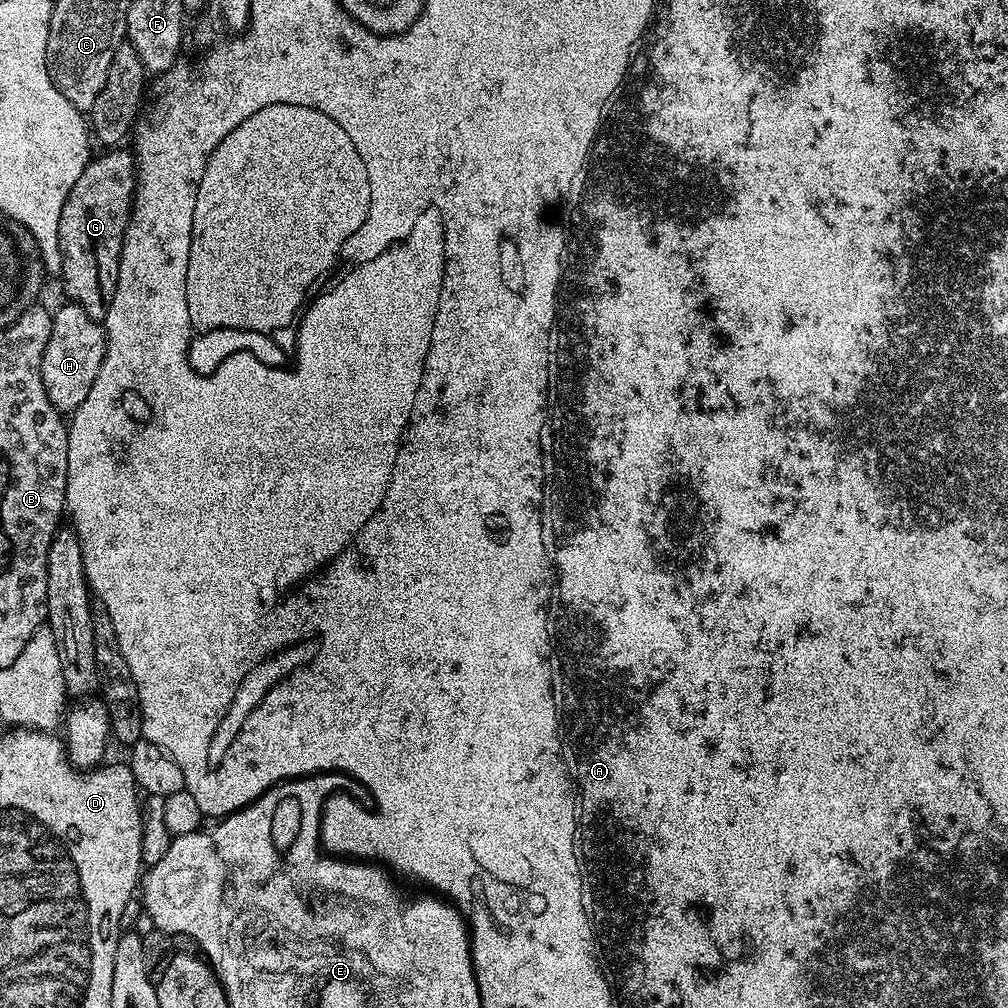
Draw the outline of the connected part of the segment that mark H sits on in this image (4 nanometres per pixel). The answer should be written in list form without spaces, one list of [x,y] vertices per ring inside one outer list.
[[[64,302],[60,309],[52,312],[50,338],[42,354],[42,382],[50,402],[61,414],[71,414],[86,402],[86,394],[90,394],[90,386],[94,386],[94,378],[98,378],[107,345],[103,323],[90,318],[82,306]]]

